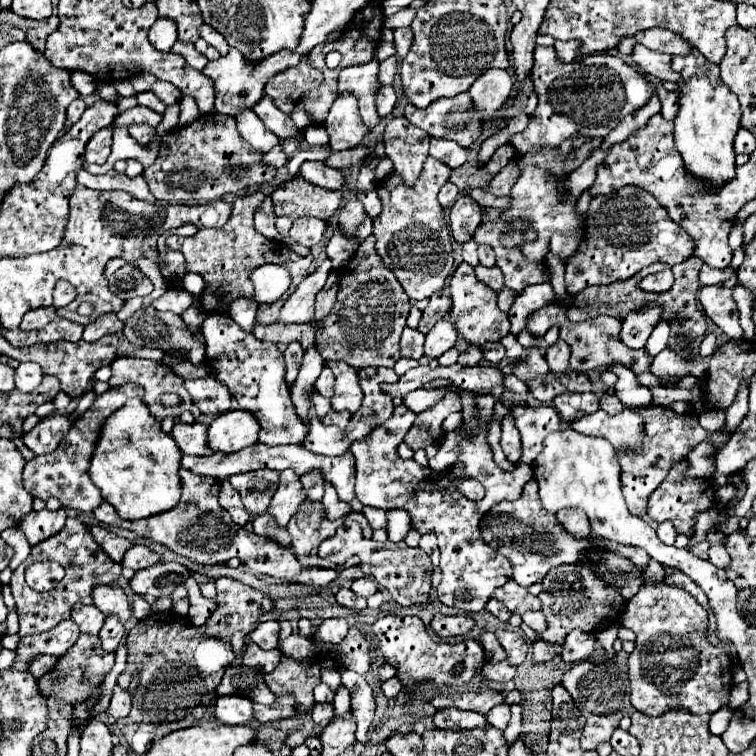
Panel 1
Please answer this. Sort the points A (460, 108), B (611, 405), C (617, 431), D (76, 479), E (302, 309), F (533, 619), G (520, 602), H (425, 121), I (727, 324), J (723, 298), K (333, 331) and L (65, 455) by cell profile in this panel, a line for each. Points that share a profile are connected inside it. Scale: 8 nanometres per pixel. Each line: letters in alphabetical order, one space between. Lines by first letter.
A H
B
C
D L
E
F
G
I J
K

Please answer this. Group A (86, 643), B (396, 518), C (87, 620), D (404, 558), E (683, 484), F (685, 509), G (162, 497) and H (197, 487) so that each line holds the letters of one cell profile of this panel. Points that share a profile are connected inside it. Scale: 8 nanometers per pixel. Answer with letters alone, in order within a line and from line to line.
A
B
C
D
E F
G
H

